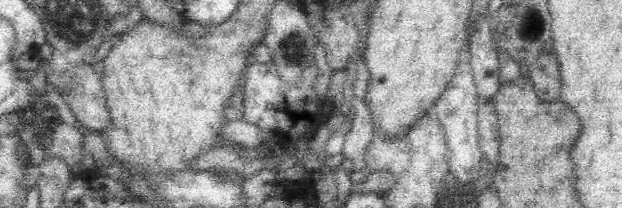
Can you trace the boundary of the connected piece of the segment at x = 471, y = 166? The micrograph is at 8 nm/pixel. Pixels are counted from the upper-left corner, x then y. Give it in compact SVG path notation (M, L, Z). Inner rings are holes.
M462 52L449 86L439 97L438 104L434 105L434 110L436 110L434 116L440 118L439 123L442 124L442 133L445 134L444 142L446 143L447 152L444 160L452 170L456 171L460 180L468 180L476 174L481 158L480 154L482 153L479 147L476 94L477 86L469 64L469 57L468 54Z

